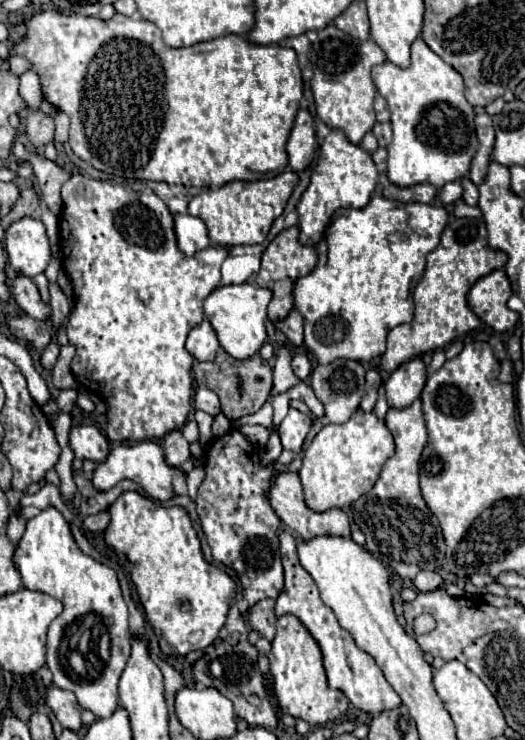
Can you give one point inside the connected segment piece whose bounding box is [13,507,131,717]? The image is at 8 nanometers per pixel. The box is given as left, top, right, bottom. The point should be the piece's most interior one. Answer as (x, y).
(88, 644)

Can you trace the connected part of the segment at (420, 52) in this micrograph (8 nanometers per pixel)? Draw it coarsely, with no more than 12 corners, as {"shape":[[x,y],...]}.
{"shape":[[423,39],[371,77],[391,111],[389,181],[467,175],[463,77]]}

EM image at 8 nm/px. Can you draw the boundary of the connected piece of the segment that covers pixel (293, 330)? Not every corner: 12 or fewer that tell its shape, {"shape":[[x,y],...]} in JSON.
{"shape":[[293,309],[277,329],[293,347],[303,347],[303,317]]}

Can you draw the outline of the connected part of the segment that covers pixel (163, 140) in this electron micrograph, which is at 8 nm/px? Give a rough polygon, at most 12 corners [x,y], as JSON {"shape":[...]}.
{"shape":[[39,11],[9,55],[91,167],[281,173],[291,47]]}

